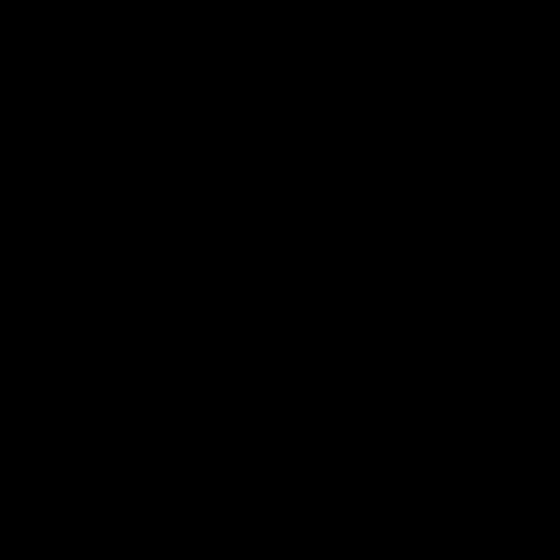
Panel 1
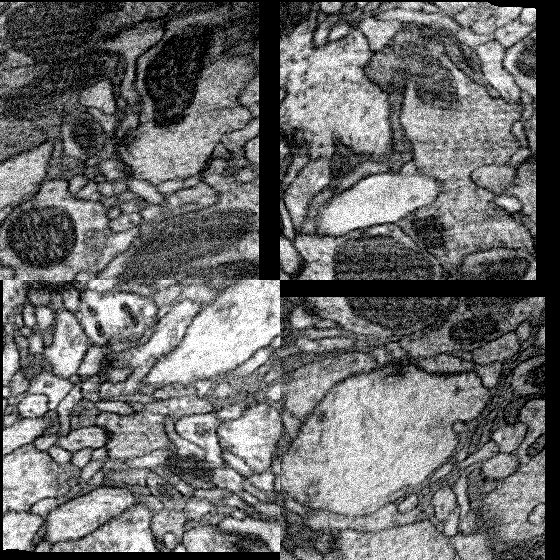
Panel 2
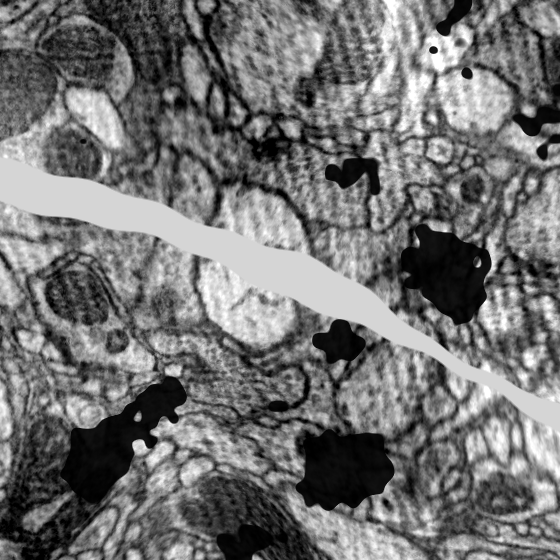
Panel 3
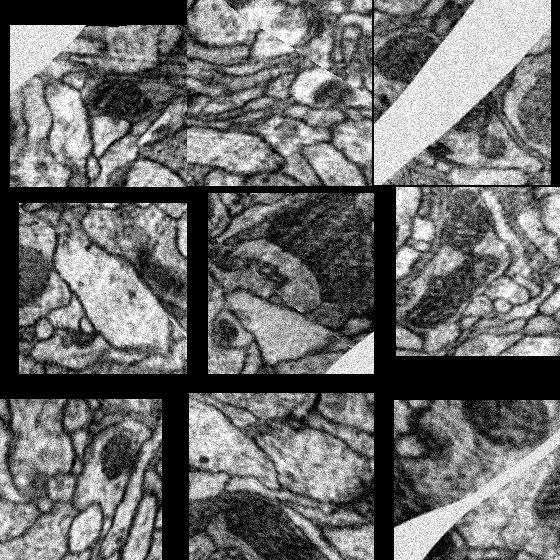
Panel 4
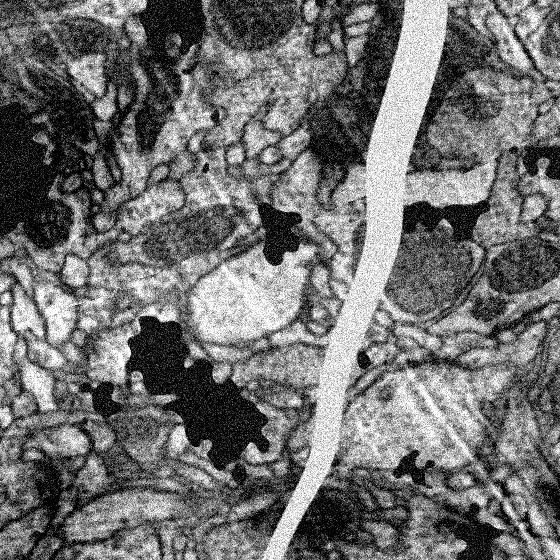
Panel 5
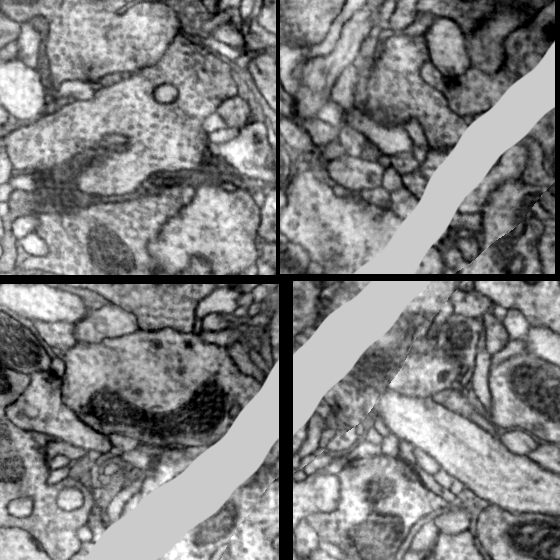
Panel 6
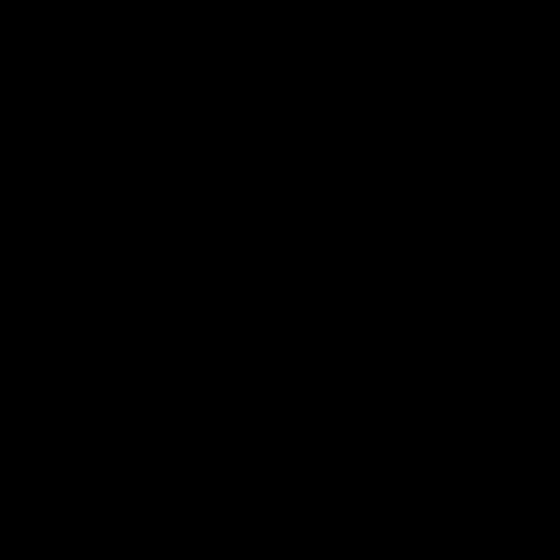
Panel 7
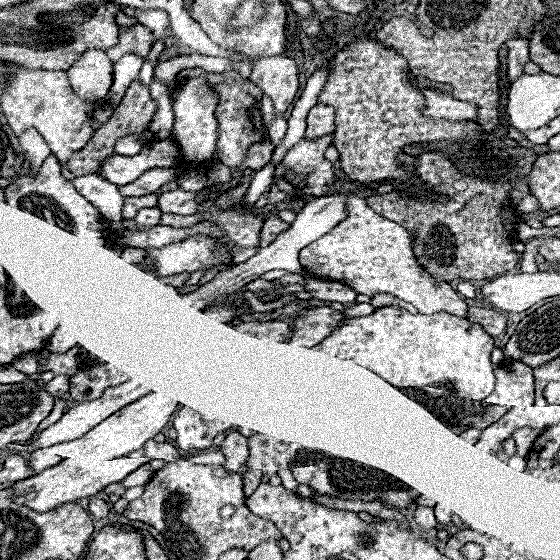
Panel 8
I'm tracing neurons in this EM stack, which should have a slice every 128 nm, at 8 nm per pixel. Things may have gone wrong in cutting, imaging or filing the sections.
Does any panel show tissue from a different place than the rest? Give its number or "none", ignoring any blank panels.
none

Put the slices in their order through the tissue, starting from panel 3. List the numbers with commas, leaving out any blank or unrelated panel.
3, 4, 5, 2, 8, 6

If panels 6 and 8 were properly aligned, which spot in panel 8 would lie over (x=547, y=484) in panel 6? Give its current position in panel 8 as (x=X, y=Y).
(x=22, y=489)

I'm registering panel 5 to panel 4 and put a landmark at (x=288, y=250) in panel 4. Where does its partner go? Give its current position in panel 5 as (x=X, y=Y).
(x=471, y=80)

